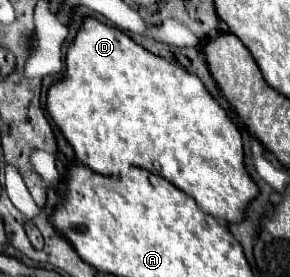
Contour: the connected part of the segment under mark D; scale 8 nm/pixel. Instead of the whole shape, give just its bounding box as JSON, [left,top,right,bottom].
[46,17,258,221]

